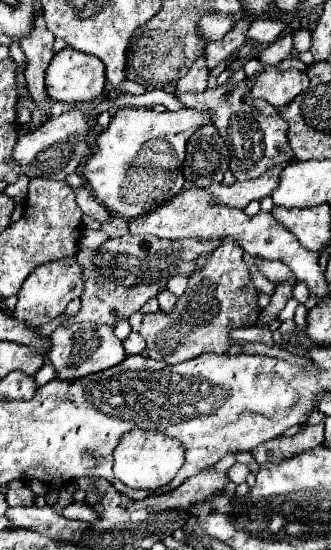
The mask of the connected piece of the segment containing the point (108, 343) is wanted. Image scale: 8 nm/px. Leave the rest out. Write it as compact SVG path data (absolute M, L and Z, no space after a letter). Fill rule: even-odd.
M81 322L81 324L73 324L71 328L59 326L49 338L51 338L51 350L47 352L47 358L55 366L59 380L71 380L75 376L87 376L93 372L107 370L125 358L121 340L115 336L113 326L107 324L101 326L101 324Z

